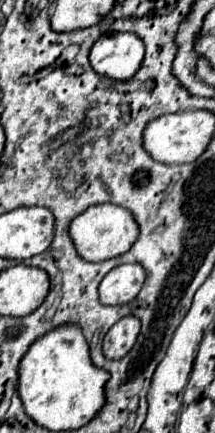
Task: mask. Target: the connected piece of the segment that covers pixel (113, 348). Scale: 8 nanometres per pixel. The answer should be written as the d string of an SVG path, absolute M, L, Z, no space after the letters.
M134 315L122 317L104 335L104 343L102 343L104 357L108 357L108 359L122 359L134 347L138 333L140 333L140 319L134 317Z

